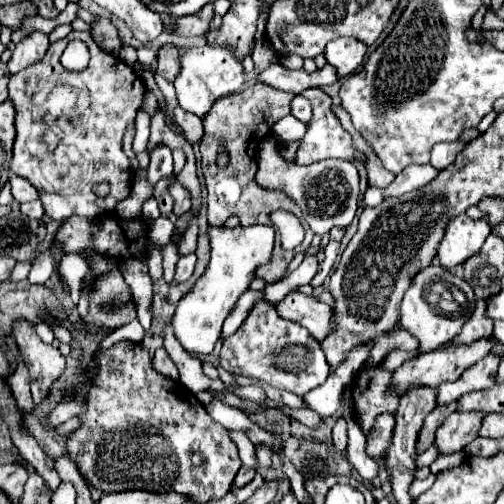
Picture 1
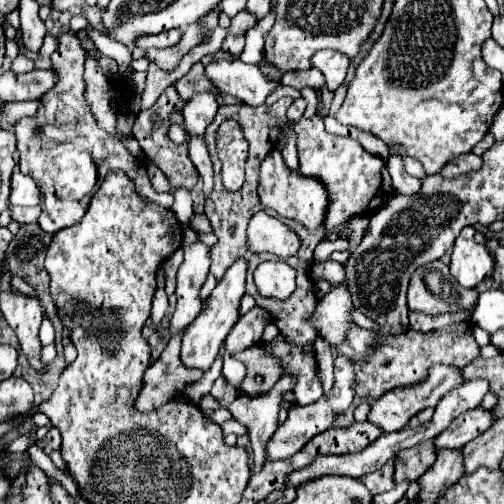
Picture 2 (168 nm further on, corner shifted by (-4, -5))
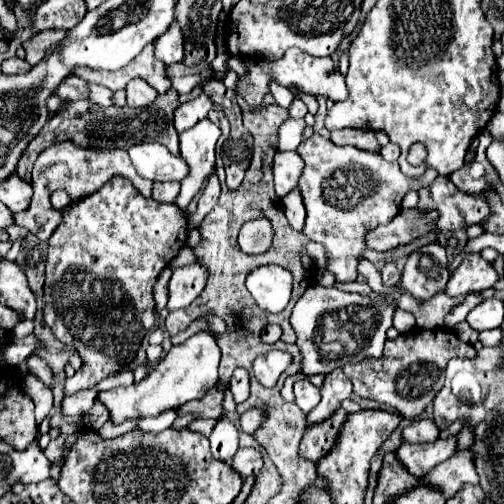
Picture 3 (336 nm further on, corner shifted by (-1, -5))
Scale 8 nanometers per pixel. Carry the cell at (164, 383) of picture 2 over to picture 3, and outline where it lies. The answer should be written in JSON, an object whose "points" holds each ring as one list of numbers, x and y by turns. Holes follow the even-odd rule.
{"points":[[131,420,131,422,125,422,125,424,117,424,117,426,105,422,105,424,97,430,97,434,99,434,103,440,111,440,111,438,117,438,117,436,133,430,133,424,137,424,137,420]]}

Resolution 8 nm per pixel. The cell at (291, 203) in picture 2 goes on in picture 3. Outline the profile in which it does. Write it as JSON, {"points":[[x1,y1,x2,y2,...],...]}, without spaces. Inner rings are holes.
{"points":[[295,188,289,196,285,196,285,200,281,200,281,206,283,206,283,212,285,212,289,224,295,230,301,230,305,224,305,206,301,200,301,192]]}

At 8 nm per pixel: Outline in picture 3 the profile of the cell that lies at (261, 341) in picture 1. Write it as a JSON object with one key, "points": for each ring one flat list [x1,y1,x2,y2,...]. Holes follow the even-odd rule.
{"points":[[309,380,307,382,297,382,293,388,295,392,295,404,307,414,319,404,319,388,315,388]]}

